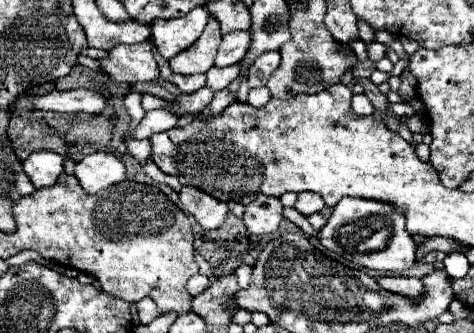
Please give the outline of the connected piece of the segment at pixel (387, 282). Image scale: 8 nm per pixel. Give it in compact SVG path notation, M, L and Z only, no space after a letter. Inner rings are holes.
M378 277L378 283L382 285L382 289L398 295L406 295L410 299L422 295L422 283L420 279L414 277Z

